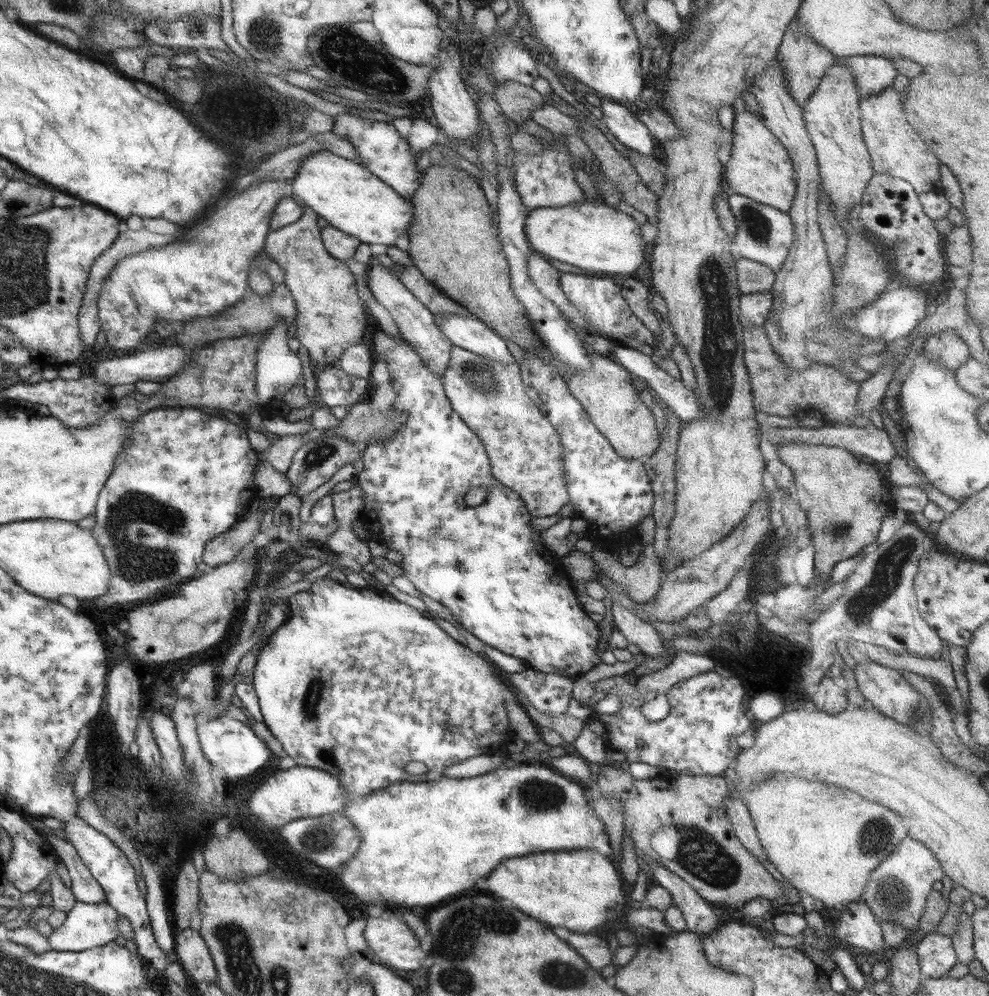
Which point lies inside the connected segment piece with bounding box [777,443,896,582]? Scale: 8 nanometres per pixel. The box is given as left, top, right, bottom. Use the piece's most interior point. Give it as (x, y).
(845, 498)

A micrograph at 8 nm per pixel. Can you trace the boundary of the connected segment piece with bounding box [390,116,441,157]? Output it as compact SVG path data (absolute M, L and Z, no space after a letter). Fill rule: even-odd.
M398 117L390 121L399 133L411 144L411 149L419 157L430 146L441 143L441 133L437 126L419 117Z

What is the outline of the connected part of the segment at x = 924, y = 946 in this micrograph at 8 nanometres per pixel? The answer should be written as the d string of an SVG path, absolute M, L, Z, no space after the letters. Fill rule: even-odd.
M934 932L926 936L915 947L919 967L926 978L948 977L948 972L958 962L951 937Z

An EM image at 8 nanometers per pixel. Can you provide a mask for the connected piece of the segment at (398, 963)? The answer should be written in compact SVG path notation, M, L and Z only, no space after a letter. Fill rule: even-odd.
M386 911L378 918L369 917L363 935L369 952L391 969L416 970L420 968L420 960L426 956L412 929L392 912Z

